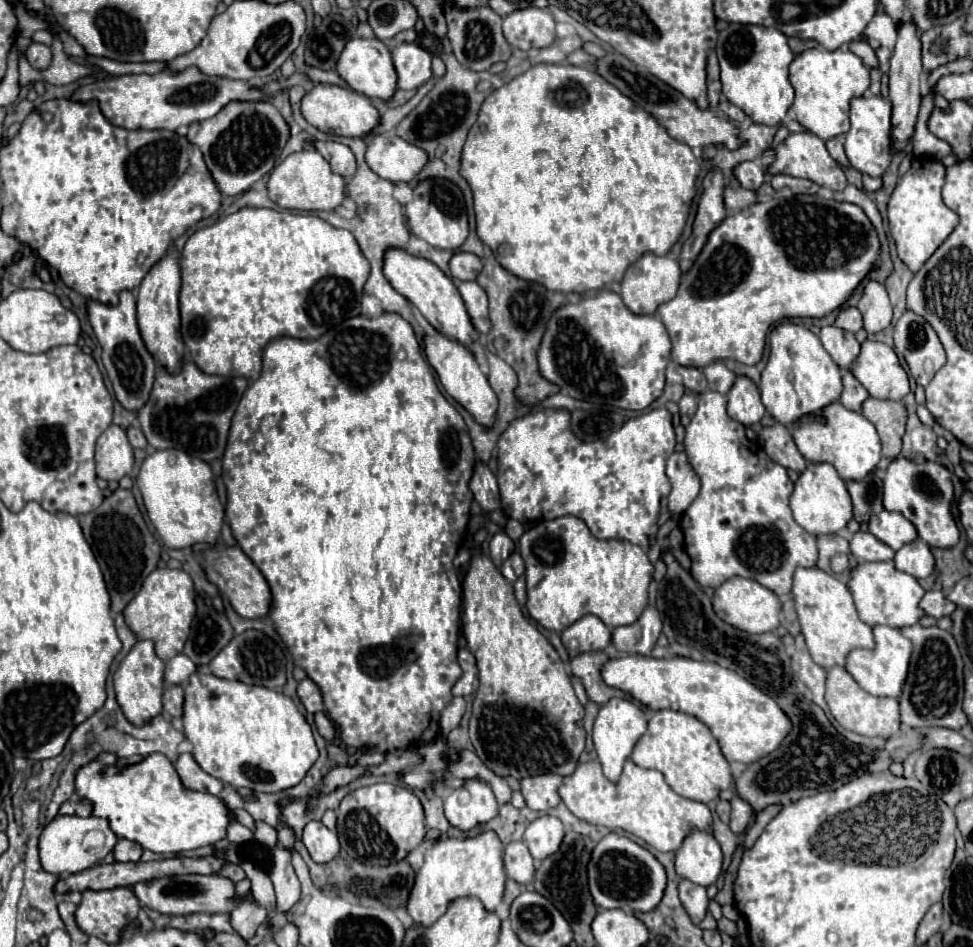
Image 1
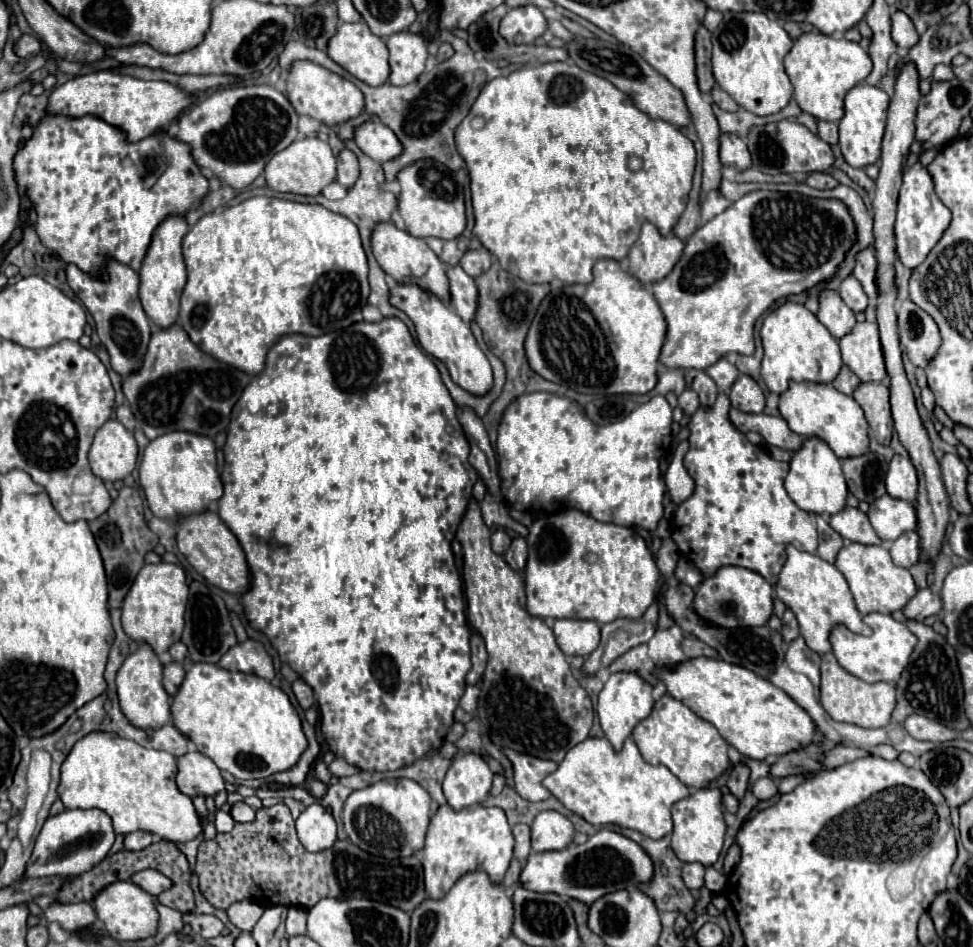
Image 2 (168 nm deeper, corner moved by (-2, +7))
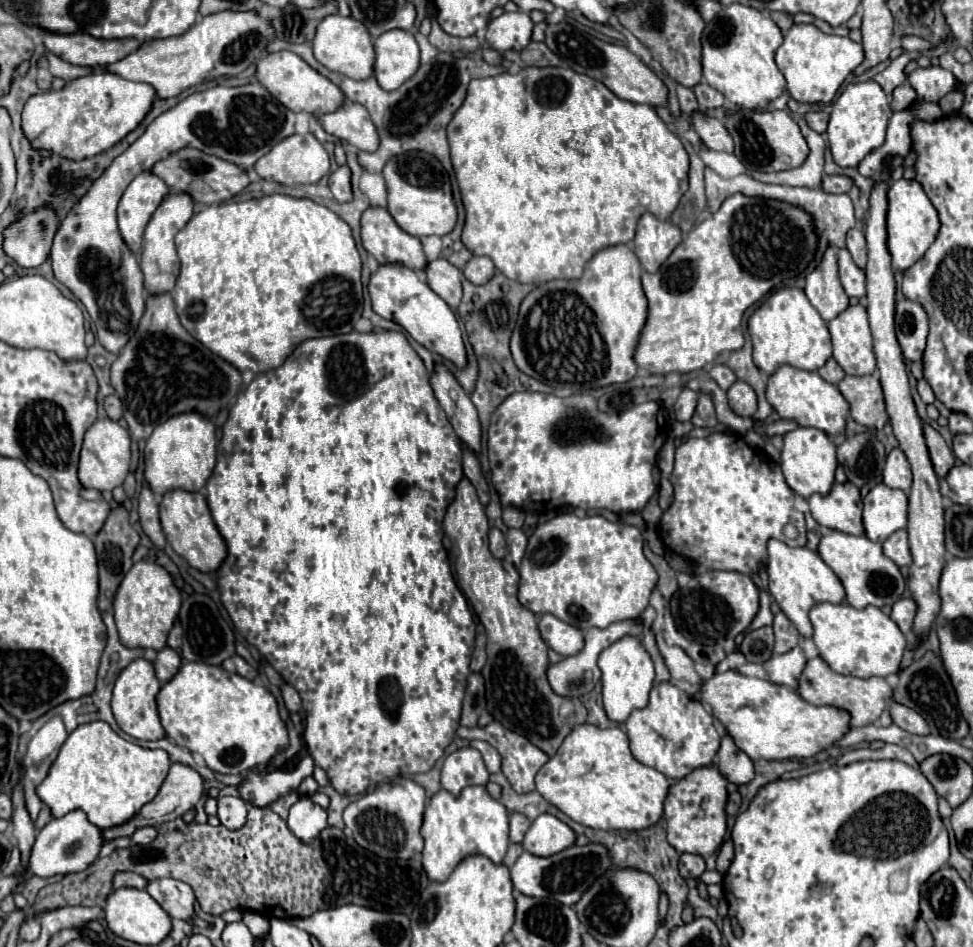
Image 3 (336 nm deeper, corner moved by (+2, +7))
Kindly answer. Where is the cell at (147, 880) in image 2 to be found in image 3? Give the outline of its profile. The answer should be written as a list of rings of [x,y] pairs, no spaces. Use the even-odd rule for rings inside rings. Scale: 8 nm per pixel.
[[[123,871],[123,873],[117,873],[113,877],[113,889],[121,889],[121,887],[135,887],[135,889],[145,889],[147,881],[143,877],[139,877],[137,873],[131,873],[131,871]]]

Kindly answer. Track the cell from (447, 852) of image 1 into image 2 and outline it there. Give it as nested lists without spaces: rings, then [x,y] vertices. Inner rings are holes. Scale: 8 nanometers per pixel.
[[[443,805],[431,819],[423,847],[427,897],[445,897],[447,889],[451,889],[451,885],[455,885],[455,881],[459,881],[459,877],[463,877],[463,873],[469,873],[471,869],[483,869],[497,885],[503,881],[511,859],[513,835],[505,813],[499,807],[475,805],[473,811],[453,811],[449,805]]]

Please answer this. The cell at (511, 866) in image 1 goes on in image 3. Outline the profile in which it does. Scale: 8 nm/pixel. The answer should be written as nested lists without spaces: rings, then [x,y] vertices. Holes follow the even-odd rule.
[[[511,813],[509,815],[509,827],[511,827],[511,835],[509,837],[511,837],[511,841],[513,843],[521,843],[525,833],[527,833],[527,829],[529,829],[529,825],[531,825],[531,821],[523,813]]]

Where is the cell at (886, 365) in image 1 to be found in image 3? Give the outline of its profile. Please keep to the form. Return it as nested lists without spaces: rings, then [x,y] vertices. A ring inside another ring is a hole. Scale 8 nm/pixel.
[[[849,305],[827,327],[833,341],[833,359],[847,375],[869,375],[875,371],[873,339],[863,305]]]

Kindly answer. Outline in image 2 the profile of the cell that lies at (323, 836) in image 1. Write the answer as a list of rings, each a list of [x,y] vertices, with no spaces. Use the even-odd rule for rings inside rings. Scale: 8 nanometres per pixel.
[[[319,803],[309,805],[297,819],[297,835],[311,853],[329,849],[337,841],[337,825],[331,813]]]

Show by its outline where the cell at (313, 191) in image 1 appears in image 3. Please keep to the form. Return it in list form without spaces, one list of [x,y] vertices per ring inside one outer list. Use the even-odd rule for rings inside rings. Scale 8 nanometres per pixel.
[[[313,133],[291,135],[277,143],[267,155],[255,163],[255,171],[265,181],[277,181],[281,185],[299,185],[299,183],[317,183],[323,175],[329,173],[329,155],[325,147],[317,141]]]

